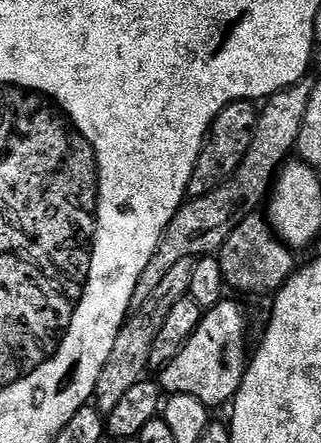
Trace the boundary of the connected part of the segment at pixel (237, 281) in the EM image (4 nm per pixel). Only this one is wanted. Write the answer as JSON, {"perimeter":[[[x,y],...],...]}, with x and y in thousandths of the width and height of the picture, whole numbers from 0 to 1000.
{"perimeter":[[[822,485],[773,488],[695,546],[682,571],[688,607],[704,643],[738,659],[779,659],[788,668],[860,664],[888,643],[931,603],[916,562],[903,560],[863,533]]]}

